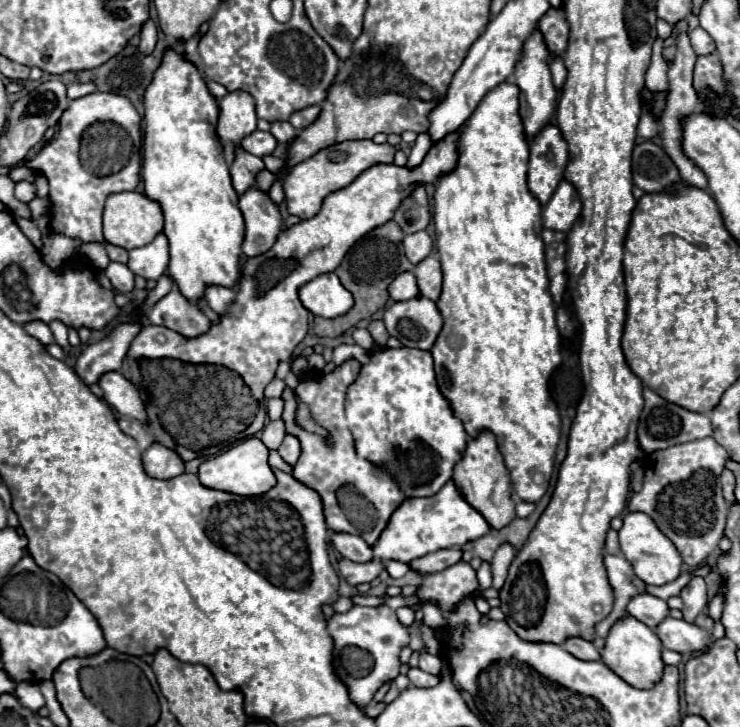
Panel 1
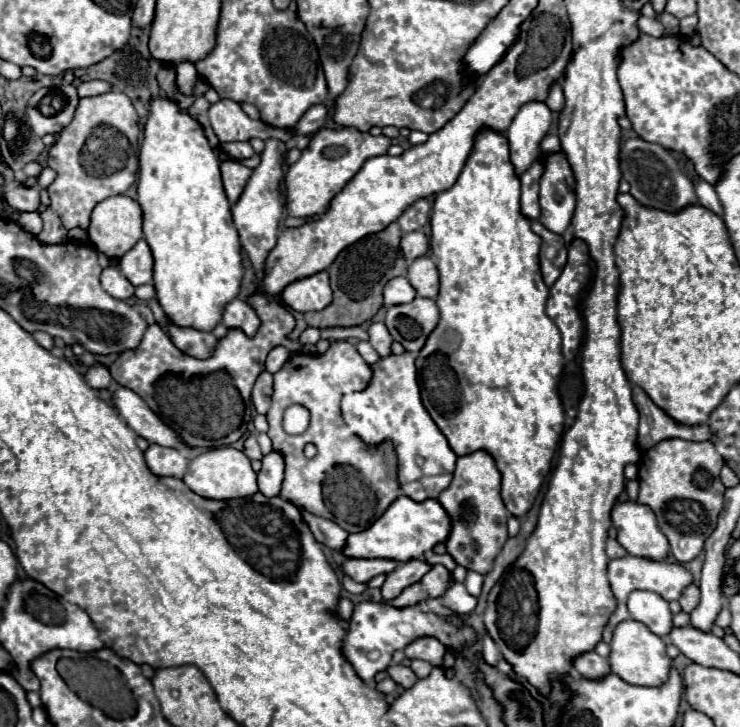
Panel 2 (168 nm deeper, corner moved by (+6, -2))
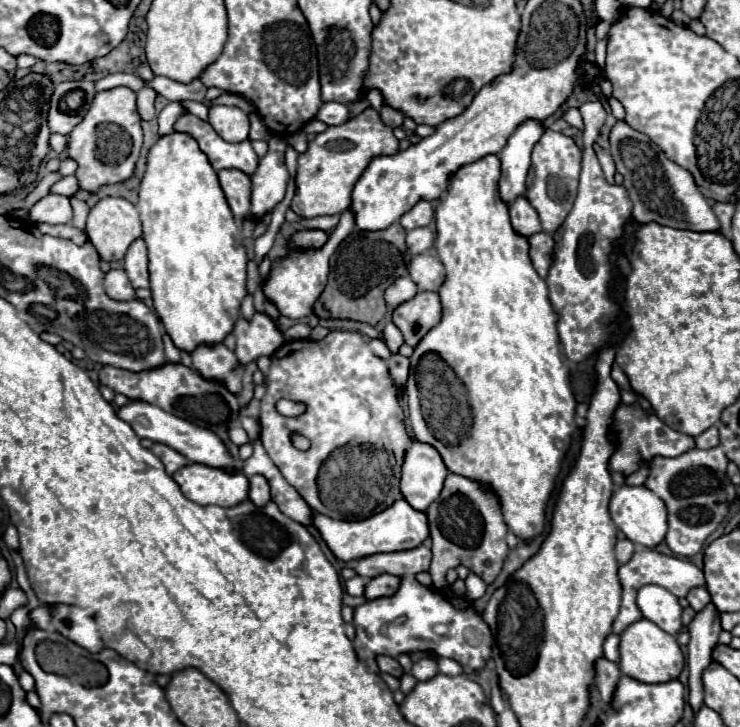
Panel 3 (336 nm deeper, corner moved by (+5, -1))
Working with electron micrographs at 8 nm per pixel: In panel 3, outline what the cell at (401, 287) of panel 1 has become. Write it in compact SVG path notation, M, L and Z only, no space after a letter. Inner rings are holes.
M396 278L388 288L386 288L386 302L396 308L402 302L414 298L418 294L418 286L410 278Z

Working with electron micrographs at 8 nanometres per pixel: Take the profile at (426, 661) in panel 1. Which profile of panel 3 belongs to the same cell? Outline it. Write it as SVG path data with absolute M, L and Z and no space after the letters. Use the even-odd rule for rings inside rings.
M422 658L422 660L418 660L418 662L412 666L410 674L412 674L416 680L430 680L434 674L438 674L438 666L436 666L436 662L434 662L432 658Z

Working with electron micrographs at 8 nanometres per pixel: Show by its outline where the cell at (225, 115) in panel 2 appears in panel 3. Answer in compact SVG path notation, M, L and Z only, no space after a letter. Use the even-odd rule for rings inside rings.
M212 106L208 122L226 142L248 140L250 130L248 114L236 106Z

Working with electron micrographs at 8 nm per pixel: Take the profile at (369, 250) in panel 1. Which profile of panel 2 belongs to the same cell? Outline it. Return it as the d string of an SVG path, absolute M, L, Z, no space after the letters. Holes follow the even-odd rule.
M391 223L387 229L367 235L361 241L343 249L333 265L327 269L333 289L333 303L321 311L305 313L305 321L311 327L351 327L363 325L381 309L381 289L383 283L397 275L407 275L407 261L401 255L401 237L403 231L397 223Z

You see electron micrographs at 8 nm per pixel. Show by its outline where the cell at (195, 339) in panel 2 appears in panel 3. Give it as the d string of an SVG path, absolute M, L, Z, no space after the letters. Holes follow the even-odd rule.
M222 342L220 344L200 344L192 352L192 368L198 370L204 378L222 378L234 394L242 390L242 374L234 370L236 356Z

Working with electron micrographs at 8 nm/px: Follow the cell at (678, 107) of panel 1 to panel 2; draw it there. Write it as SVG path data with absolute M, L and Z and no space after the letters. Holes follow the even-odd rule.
M699 181L699 183L695 185L695 193L697 193L697 197L699 197L699 205L701 205L701 207L713 211L713 213L719 215L719 217L723 215L723 207L721 207L721 201L717 199L717 193L715 193L715 187L713 187L713 185L709 185L709 183L705 183L705 181Z

